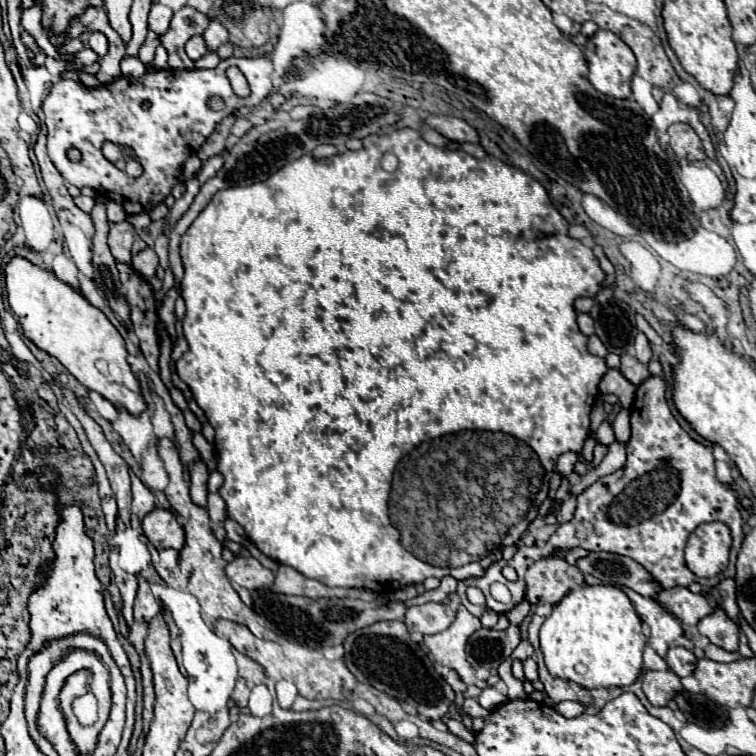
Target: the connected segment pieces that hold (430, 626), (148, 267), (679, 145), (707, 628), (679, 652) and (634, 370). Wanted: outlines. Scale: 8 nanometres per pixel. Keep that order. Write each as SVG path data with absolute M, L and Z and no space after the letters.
M422 604L422 606L410 606L404 624L408 632L420 632L420 634L438 634L446 630L454 622L456 614L444 604Z
M146 248L146 250L142 250L140 254L136 254L136 256L132 258L132 266L134 266L144 278L148 278L152 290L160 290L162 280L158 280L154 274L164 274L164 270L158 268L158 256L156 256L156 252L154 252L152 248Z
M672 124L668 128L668 134L670 134L670 146L676 154L688 160L706 160L702 142L690 124Z
M714 604L712 614L708 614L706 618L702 618L698 622L698 632L702 636L706 636L712 644L736 652L738 650L738 636L740 636L740 628L738 624L722 610L720 604Z
M670 648L666 654L666 664L678 676L690 676L696 666L696 656L686 648Z
M624 354L622 356L622 366L620 366L620 372L626 380L630 380L634 386L640 386L646 378L650 378L650 372L644 364L640 364L636 358Z

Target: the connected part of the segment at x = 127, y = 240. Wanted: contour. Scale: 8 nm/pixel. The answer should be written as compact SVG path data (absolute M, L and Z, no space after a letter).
M118 222L118 224L110 226L108 246L110 246L110 252L116 260L130 264L132 242L134 242L134 228L128 222Z

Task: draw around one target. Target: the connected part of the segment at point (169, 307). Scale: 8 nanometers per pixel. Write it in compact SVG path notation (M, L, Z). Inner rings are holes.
M174 286L174 288L170 288L170 290L168 290L166 300L164 300L164 302L162 302L162 306L158 308L160 320L166 324L166 328L168 328L168 332L170 332L170 338L172 338L172 340L176 338L176 332L174 332L174 322L176 322L176 318L174 318L174 302L176 302L176 298L178 298L178 296L176 286Z

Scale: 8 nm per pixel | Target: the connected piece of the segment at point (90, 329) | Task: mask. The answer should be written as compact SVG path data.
M12 256L12 260L4 268L4 278L6 278L8 304L10 304L12 312L18 316L18 322L22 324L26 338L30 338L40 350L44 350L50 356L54 356L56 360L60 360L60 364L80 384L84 384L88 390L96 390L106 400L110 400L114 406L122 406L132 414L140 414L146 408L146 404L140 396L138 380L134 378L134 374L130 372L130 366L126 362L126 342L120 336L120 332L116 330L116 326L104 316L104 312L100 312L100 308L92 306L76 288L72 288L70 284L64 284L54 272L44 270L22 256Z

